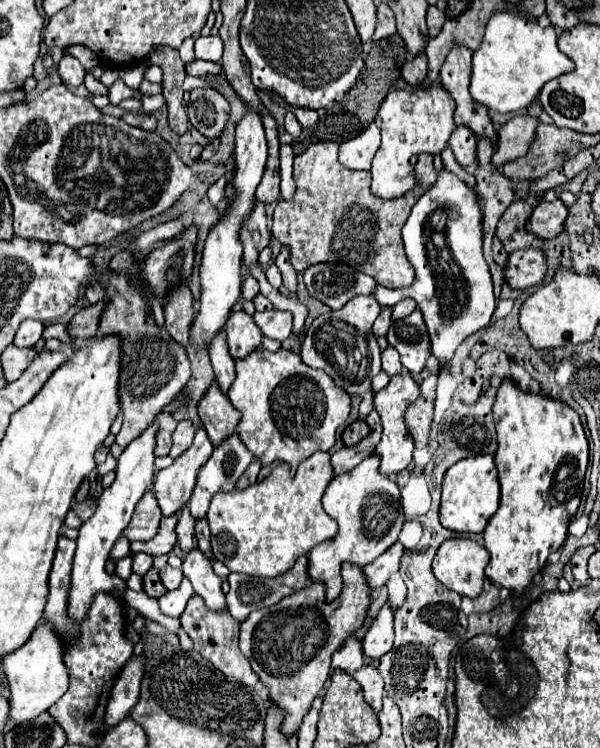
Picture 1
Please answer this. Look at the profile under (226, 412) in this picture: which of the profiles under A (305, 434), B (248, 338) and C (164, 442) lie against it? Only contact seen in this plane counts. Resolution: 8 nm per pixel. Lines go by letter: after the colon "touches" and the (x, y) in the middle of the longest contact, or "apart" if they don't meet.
A: touches (236, 409)
B: apart
C: apart

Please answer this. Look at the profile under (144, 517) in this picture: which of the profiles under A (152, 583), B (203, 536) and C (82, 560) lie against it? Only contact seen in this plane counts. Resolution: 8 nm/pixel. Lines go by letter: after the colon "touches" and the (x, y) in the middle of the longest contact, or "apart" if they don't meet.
A: apart
B: apart
C: touches (133, 510)

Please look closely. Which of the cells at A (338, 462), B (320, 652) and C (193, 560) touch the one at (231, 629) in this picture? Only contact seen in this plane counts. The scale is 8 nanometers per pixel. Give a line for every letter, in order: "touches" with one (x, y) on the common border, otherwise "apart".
A: apart
B: touches (244, 654)
C: touches (206, 606)

